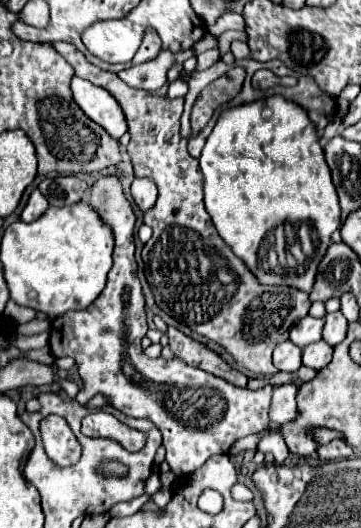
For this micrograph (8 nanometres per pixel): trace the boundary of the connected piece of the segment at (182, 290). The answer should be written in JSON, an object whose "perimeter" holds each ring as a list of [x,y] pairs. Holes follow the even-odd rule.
{"perimeter":[[[55,41],[51,47],[73,65],[77,77],[107,89],[121,103],[129,123],[131,143],[127,151],[135,177],[147,177],[159,189],[155,207],[143,215],[143,223],[153,229],[153,237],[143,247],[143,263],[157,307],[199,335],[223,345],[245,369],[267,377],[275,375],[277,369],[271,363],[271,351],[289,339],[289,329],[307,315],[311,301],[305,291],[289,285],[261,285],[229,245],[223,243],[219,233],[211,229],[213,223],[203,205],[199,159],[189,155],[187,141],[179,135],[183,99],[159,97],[135,89],[117,75],[91,65],[69,43]],[[261,295],[265,295],[265,301],[255,301]]]}

